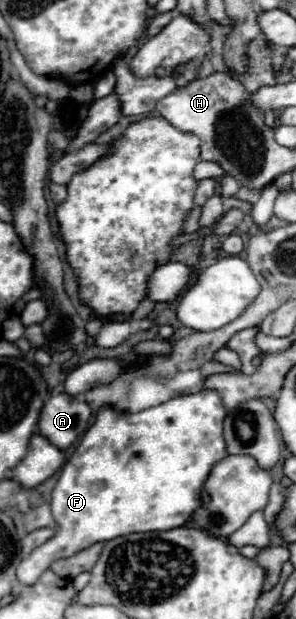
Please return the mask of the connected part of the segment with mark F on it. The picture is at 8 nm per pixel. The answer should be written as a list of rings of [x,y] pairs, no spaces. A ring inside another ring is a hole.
[[[199,391],[195,395],[181,395],[161,405],[149,407],[141,413],[127,415],[111,407],[103,407],[93,427],[61,469],[51,497],[51,511],[57,521],[53,539],[45,541],[17,567],[21,585],[33,585],[53,561],[75,555],[99,541],[109,541],[119,535],[139,531],[167,531],[181,527],[191,519],[191,513],[203,503],[203,483],[211,467],[227,455],[223,439],[225,407],[215,391]]]

